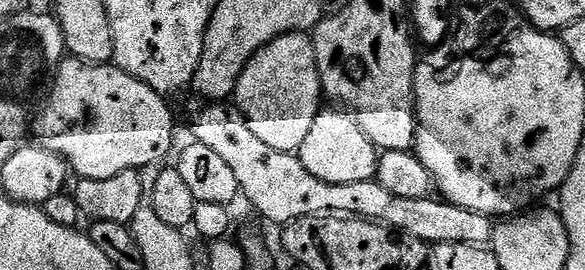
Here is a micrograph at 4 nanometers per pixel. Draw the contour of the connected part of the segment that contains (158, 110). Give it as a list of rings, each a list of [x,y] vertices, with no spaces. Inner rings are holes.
[[[72,58],[62,60],[55,69],[55,75],[53,89],[41,113],[38,116],[36,113],[31,128],[34,133],[37,131],[36,139],[59,153],[80,179],[112,178],[123,170],[146,170],[152,164],[160,165],[160,160],[172,150],[173,112],[165,105],[166,97],[139,82],[139,78],[112,63],[86,64]]]

